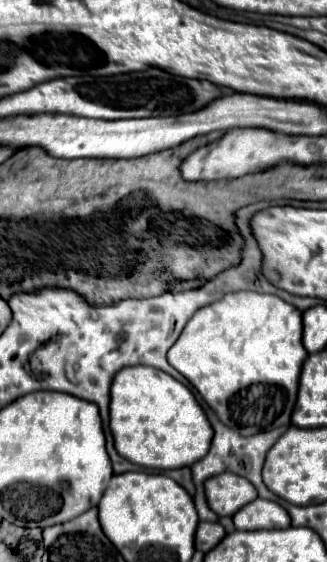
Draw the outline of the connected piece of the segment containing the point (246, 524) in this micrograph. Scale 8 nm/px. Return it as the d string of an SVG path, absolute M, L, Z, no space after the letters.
M256 498L240 508L234 516L236 530L268 530L268 528L288 528L290 516L288 512L270 500Z

